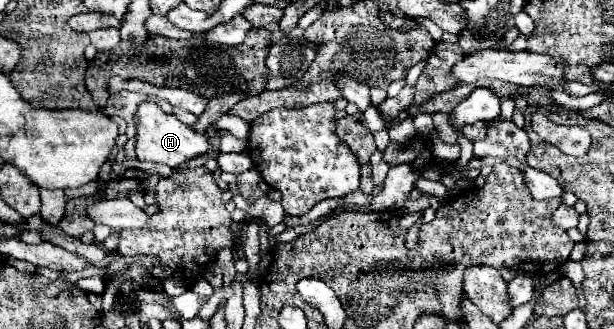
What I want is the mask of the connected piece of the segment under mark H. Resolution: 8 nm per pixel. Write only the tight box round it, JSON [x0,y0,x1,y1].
[136,102,208,168]

